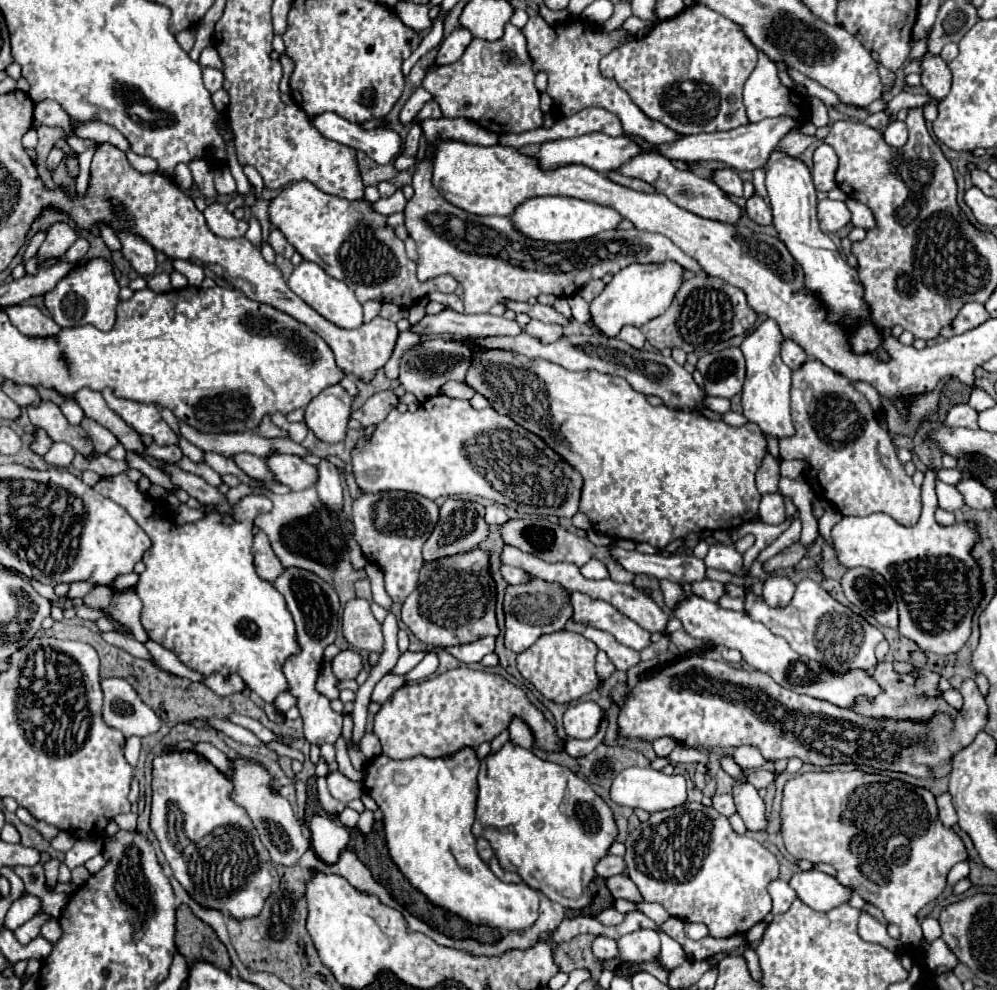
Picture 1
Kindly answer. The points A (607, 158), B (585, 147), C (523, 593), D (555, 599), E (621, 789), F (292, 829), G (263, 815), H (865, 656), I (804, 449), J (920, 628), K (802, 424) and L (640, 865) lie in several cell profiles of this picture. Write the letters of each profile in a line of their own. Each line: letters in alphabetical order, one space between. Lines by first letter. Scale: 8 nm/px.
A B
C D
E
F G
H
I K
J
L

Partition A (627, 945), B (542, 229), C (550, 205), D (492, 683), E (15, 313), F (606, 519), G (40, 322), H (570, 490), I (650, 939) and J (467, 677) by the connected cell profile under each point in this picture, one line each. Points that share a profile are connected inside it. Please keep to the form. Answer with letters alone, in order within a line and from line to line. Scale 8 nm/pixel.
A I
B C
D J
E G
F
H

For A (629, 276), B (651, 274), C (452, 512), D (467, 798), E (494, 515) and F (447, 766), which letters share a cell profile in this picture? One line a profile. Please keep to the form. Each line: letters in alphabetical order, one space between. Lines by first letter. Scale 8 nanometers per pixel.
A B
C
D F
E

